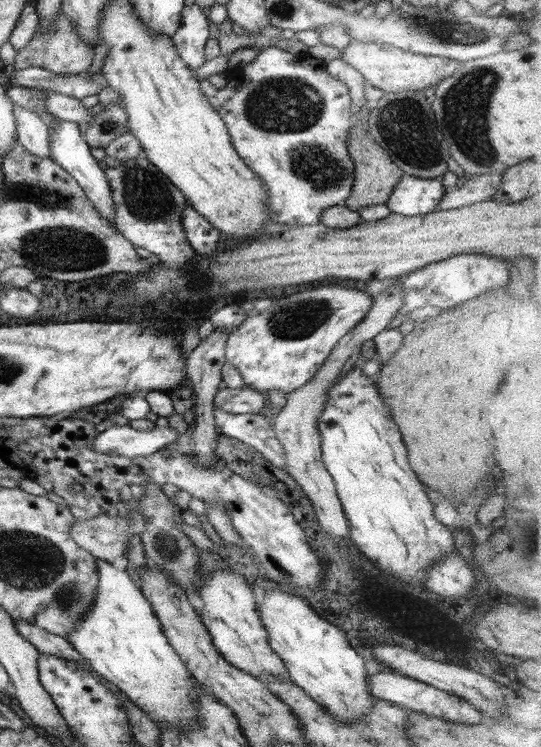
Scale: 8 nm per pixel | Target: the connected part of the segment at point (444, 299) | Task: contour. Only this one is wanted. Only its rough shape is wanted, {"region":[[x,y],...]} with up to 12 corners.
{"region":[[456,255],[403,278],[390,328],[508,282],[508,264]]}

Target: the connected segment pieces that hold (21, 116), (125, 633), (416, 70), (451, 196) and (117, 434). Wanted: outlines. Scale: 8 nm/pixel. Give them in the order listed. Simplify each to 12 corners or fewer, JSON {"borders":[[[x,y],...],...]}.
{"borders":[[[14,103],[18,143],[50,157],[49,127]],[[125,553],[98,559],[66,637],[158,726],[198,721],[195,680]],[[353,41],[340,58],[387,94],[423,92],[458,60]],[[498,172],[468,178],[444,194],[436,211],[492,199],[502,184]],[[170,425],[139,431],[105,428],[92,449],[134,458],[158,454],[178,440]]]}

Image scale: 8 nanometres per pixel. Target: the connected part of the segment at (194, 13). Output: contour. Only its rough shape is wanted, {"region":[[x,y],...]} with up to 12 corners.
{"region":[[196,3],[181,10],[171,39],[192,71],[206,62],[215,33]]}

